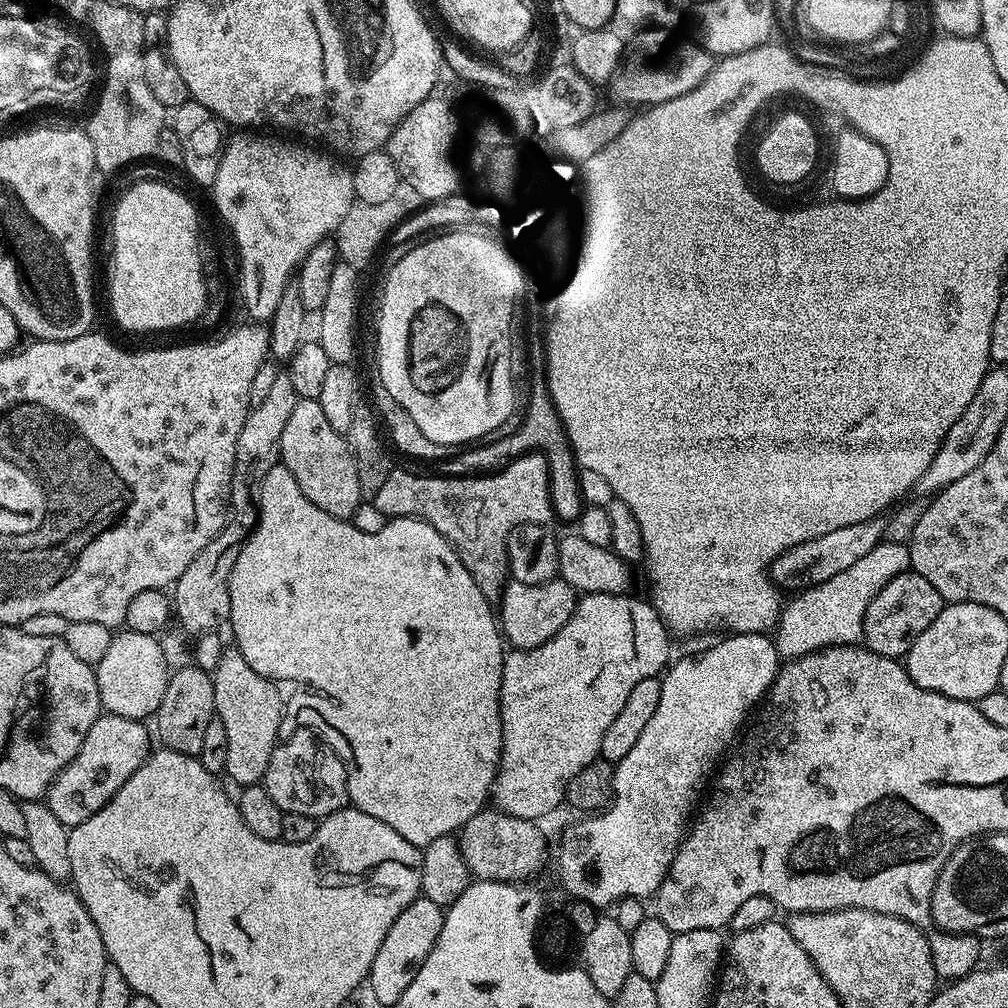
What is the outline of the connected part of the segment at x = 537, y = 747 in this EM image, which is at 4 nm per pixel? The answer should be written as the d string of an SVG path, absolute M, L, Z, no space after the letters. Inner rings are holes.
M590 592L581 595L577 599L574 614L570 614L570 622L566 622L566 626L562 626L562 630L558 630L558 634L554 634L554 638L550 638L550 642L542 642L542 646L537 648L512 650L505 655L502 666L502 682L500 683L500 717L504 727L504 750L500 754L500 769L496 772L496 780L492 784L490 797L491 803L499 811L510 814L514 818L526 818L540 822L543 821L543 816L550 815L559 804L563 805L568 795L570 778L574 778L574 774L578 774L578 770L590 766L590 762L594 762L600 756L600 747L606 729L622 711L622 706L626 702L630 690L634 690L634 686L638 686L638 682L642 682L642 678L659 677L669 667L669 629L647 599L639 600L638 597L632 595L619 596L609 592Z

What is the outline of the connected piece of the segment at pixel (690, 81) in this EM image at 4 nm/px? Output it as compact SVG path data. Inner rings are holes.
M645 27L631 41L626 55L610 81L612 96L617 105L651 106L670 102L682 94L690 94L711 74L714 67L712 53L701 48L699 43L683 44L672 32L664 28Z

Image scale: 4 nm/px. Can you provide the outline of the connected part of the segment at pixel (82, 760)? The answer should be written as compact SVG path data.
M102 714L98 717L94 726L90 726L90 734L86 734L78 754L74 754L72 761L56 775L55 782L48 788L46 803L50 810L54 810L54 818L58 818L58 822L62 822L67 829L86 822L86 818L102 810L102 806L106 806L106 802L110 802L110 798L114 798L114 794L118 794L118 790L126 786L130 774L134 774L138 766L147 762L153 751L154 745L148 737L147 727L149 728L147 723L121 716Z

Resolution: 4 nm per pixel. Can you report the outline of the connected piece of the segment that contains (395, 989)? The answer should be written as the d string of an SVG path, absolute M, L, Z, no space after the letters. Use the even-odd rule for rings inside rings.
M417 896L398 918L394 918L394 926L386 930L386 938L382 938L382 946L378 946L378 954L368 971L367 987L372 987L372 996L380 1004L394 1006L402 994L406 994L406 986L414 982L414 974L426 962L430 950L434 950L434 942L438 942L438 934L442 934L445 909L438 902L430 902L430 898Z

